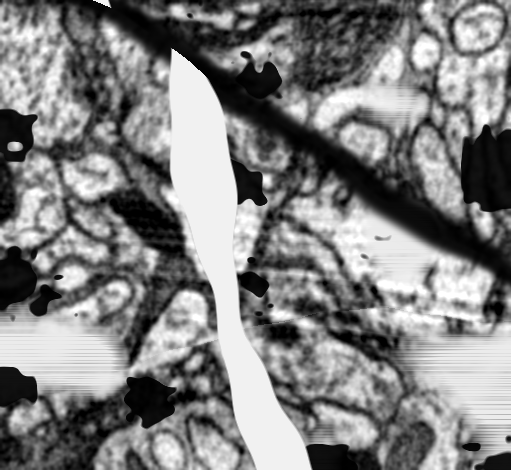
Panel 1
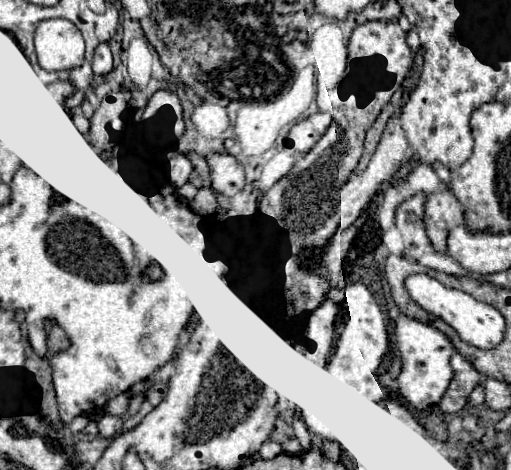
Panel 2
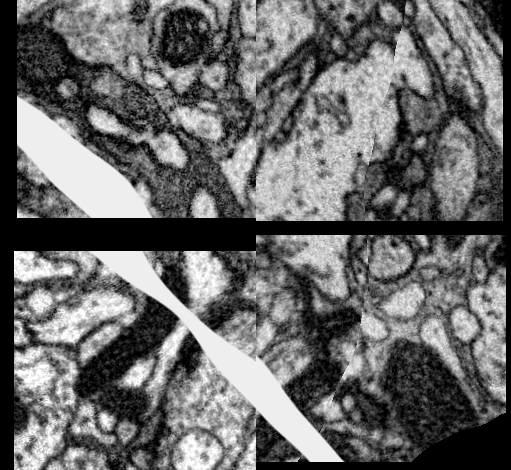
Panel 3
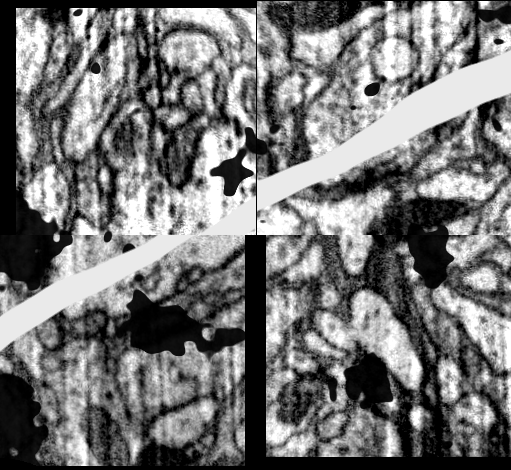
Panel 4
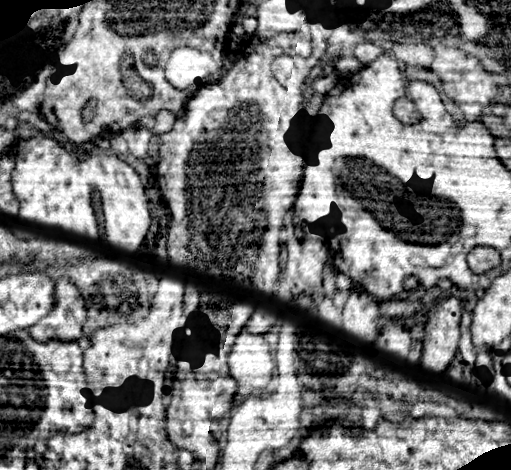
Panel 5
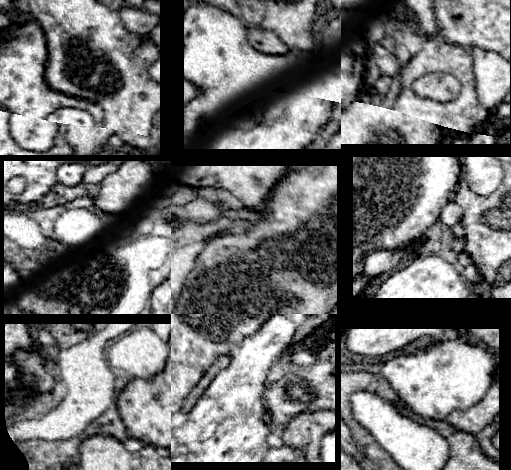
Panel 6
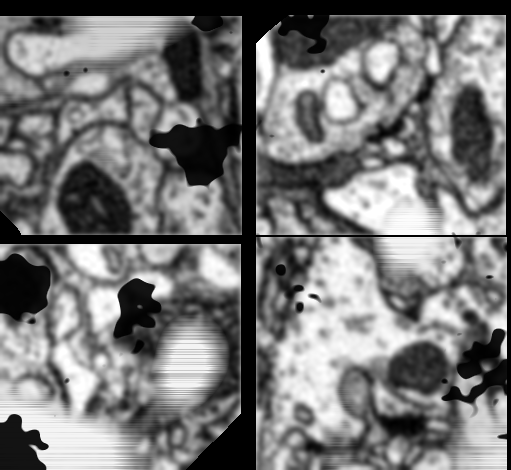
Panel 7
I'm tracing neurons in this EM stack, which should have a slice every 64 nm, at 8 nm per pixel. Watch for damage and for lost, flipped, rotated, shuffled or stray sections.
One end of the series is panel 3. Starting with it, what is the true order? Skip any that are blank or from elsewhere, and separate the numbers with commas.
3, 4, 1, 7, 2, 6, 5

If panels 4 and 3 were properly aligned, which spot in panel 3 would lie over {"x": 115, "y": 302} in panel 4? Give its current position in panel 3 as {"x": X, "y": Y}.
{"x": 341, "y": 73}

